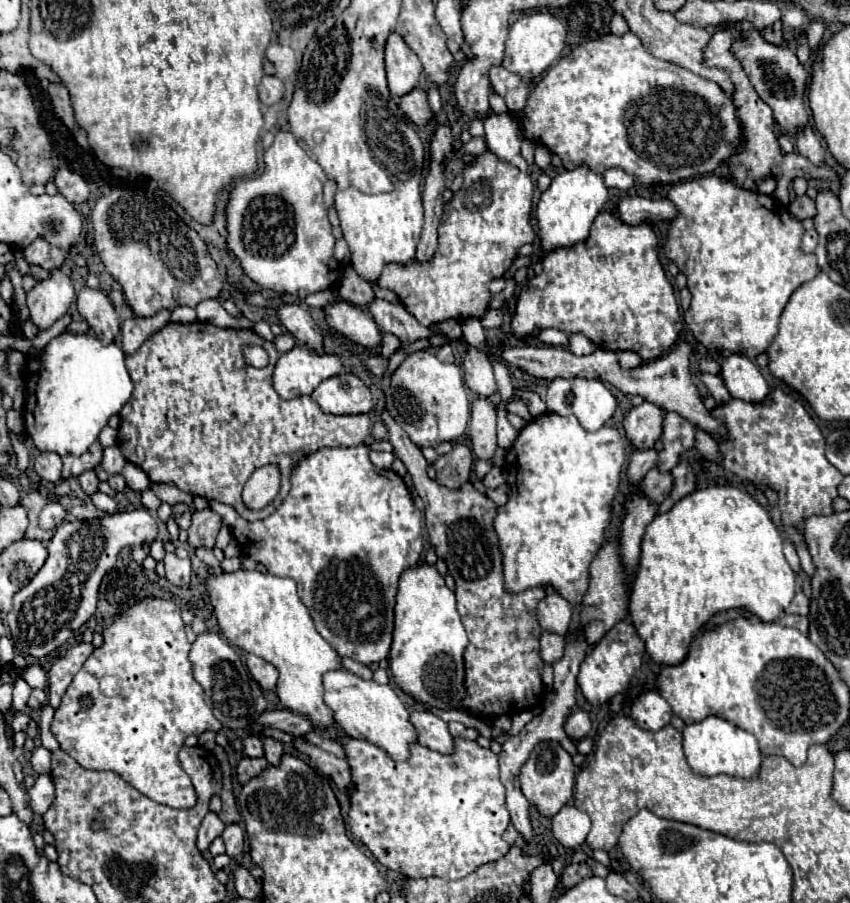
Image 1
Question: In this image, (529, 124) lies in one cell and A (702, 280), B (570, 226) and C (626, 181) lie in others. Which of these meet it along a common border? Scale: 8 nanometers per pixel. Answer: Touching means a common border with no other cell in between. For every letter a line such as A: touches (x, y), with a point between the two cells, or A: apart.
A: touches (692, 178)
B: touches (583, 165)
C: touches (623, 170)

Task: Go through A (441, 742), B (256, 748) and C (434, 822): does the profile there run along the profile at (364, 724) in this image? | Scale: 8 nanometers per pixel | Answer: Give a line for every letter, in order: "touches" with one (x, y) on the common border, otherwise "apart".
A: touches (414, 727)
B: apart
C: touches (382, 748)

